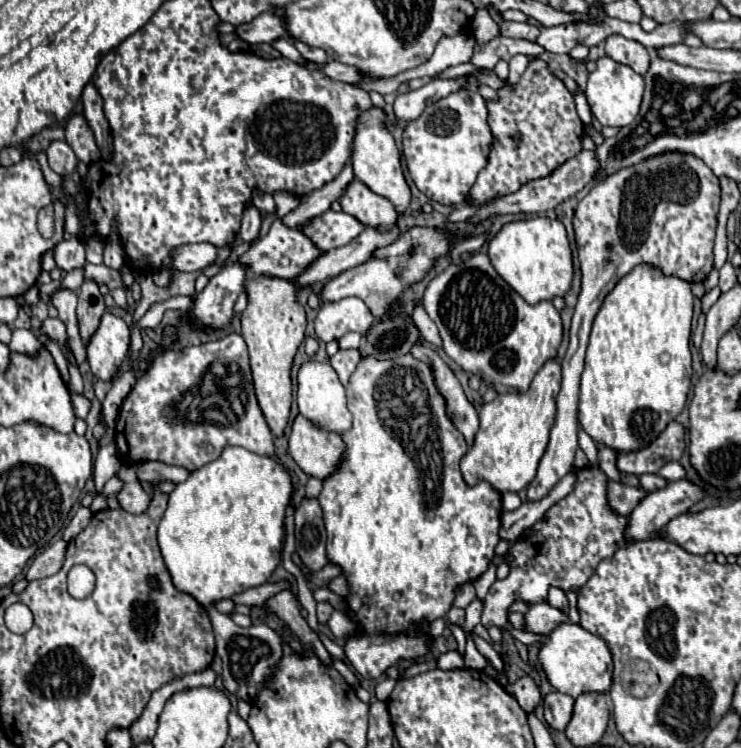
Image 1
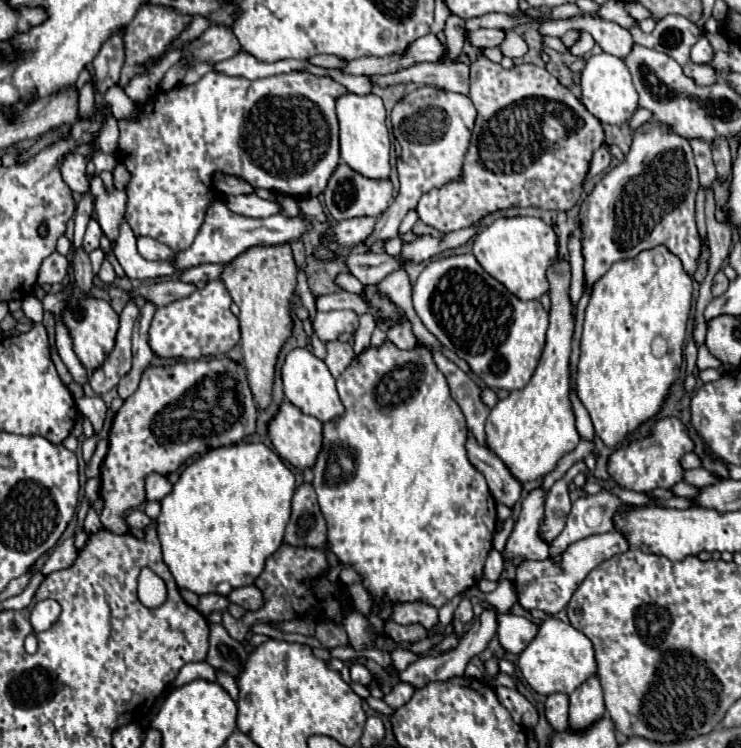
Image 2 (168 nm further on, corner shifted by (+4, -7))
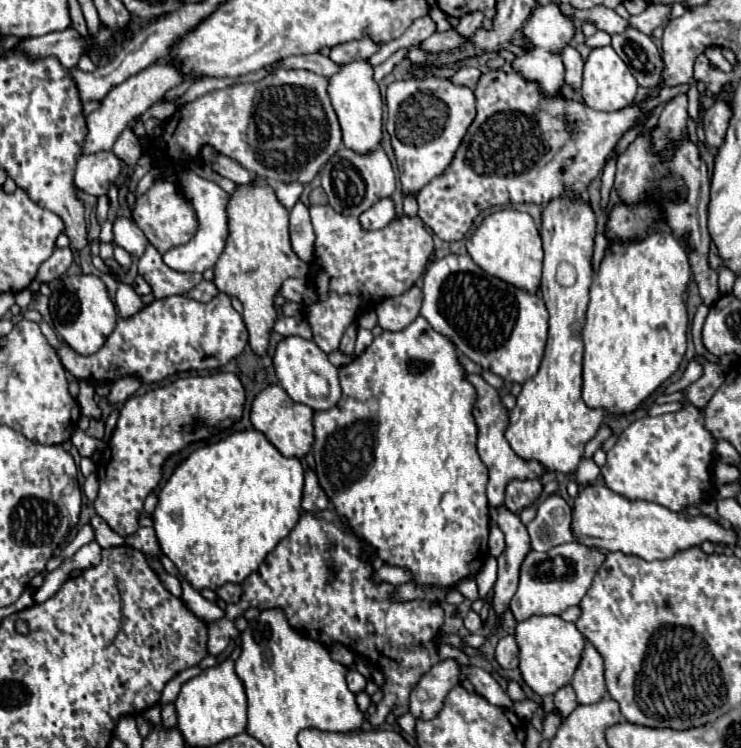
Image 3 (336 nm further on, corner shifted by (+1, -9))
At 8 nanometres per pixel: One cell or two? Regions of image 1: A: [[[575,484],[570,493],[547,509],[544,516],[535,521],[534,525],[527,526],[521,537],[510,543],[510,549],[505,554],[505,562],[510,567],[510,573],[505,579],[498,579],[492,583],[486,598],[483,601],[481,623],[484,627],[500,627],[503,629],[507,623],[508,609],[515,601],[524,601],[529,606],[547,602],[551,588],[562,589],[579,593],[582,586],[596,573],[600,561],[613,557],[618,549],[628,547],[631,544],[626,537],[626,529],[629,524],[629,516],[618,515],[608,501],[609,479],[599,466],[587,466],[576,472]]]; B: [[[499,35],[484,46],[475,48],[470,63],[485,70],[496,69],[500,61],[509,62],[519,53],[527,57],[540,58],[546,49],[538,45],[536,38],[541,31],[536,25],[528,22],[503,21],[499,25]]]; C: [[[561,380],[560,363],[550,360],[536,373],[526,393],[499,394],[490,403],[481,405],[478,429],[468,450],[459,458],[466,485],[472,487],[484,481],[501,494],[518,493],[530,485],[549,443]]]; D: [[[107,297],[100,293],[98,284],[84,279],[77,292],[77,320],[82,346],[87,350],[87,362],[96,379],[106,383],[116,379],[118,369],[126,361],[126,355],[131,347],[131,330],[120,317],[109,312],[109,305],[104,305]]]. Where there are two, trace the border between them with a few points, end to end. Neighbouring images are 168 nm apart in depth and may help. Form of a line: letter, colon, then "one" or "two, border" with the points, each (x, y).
A: one
B: two, border (499, 35), (503, 34), (511, 38), (525, 38), (534, 42)
C: one
D: two, border (108, 309), (101, 315), (99, 325), (90, 337), (87, 348)

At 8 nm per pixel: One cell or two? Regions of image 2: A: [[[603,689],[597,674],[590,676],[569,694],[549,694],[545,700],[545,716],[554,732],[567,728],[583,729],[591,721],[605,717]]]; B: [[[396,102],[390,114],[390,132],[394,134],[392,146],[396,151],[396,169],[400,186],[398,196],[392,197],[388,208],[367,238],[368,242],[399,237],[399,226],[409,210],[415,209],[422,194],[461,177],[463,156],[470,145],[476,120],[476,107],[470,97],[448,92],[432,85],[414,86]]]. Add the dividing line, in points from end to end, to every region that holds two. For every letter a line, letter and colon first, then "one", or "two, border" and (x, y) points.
A: two, border (569, 695), (568, 711), (569, 727)
B: one

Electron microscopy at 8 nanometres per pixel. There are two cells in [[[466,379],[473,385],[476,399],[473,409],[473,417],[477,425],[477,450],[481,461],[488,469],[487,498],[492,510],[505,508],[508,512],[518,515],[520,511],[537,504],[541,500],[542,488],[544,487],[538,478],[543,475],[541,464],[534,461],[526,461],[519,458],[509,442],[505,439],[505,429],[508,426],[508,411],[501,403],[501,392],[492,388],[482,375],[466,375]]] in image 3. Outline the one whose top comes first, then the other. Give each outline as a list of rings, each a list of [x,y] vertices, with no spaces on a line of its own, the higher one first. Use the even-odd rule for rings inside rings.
[[[470,374],[466,375],[466,379],[473,385],[476,392],[476,399],[473,409],[473,417],[477,425],[477,450],[481,461],[488,469],[487,498],[489,507],[492,510],[502,508],[504,506],[505,487],[507,483],[514,479],[538,479],[543,475],[544,470],[541,464],[534,461],[526,461],[519,458],[509,442],[505,439],[505,429],[508,426],[508,411],[501,403],[501,392],[496,388],[492,388],[488,382],[482,378],[482,375]]]
[[[514,479],[507,483],[503,505],[512,514],[518,515],[520,511],[537,504],[541,500],[544,486],[538,479]]]

